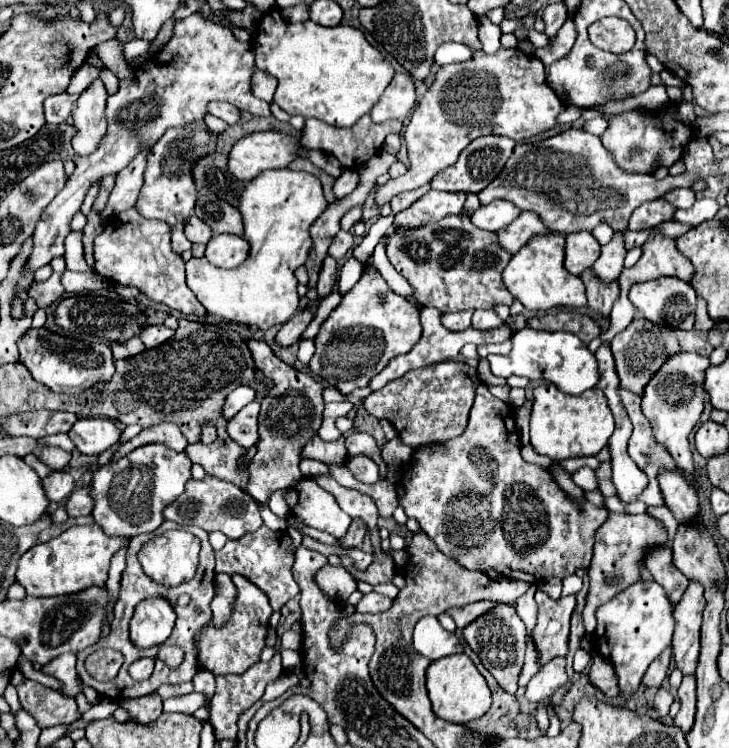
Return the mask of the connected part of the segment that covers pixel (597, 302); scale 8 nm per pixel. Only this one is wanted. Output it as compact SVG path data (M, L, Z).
M584 271L580 275L580 279L586 285L586 297L588 297L588 307L592 311L596 311L602 317L610 315L610 309L614 305L614 301L620 295L620 287L618 283L610 283L610 287L606 287L604 283L598 283L598 279L594 279L592 271Z

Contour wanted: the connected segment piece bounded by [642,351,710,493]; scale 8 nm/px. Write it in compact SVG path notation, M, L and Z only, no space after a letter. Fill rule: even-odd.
M682 353L682 355L674 355L674 359L668 359L664 365L662 365L662 371L658 371L658 375L654 375L654 379L646 385L646 391L644 391L644 397L642 397L642 413L646 415L646 419L650 421L650 425L652 425L652 431L654 431L654 439L656 439L656 443L658 445L662 445L670 455L672 455L672 459L674 459L674 463L676 463L676 467L680 469L680 471L684 471L684 473L688 473L690 477L692 477L692 487L696 489L696 493L698 493L698 489L700 489L700 485L698 485L698 481L696 481L696 471L694 471L694 461L692 461L692 449L690 449L690 441L688 441L688 437L690 437L690 431L694 429L694 425L698 423L698 419L700 419L700 415L702 415L702 411L704 411L704 395L706 395L706 391L704 391L704 371L710 367L710 361L706 359L706 357L702 357L702 355L696 355L696 353Z

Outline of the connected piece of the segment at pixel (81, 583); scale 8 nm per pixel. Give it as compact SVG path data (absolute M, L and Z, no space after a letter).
M76 525L50 539L48 543L36 545L26 551L18 561L16 581L26 589L26 595L34 597L54 597L80 593L90 587L104 587L108 579L112 555L126 543L124 539L106 537L98 525Z

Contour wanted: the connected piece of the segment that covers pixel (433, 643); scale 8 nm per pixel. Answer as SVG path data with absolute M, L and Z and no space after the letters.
M426 615L416 623L414 649L432 661L446 655L462 653L462 645L456 635L448 633L434 615Z

